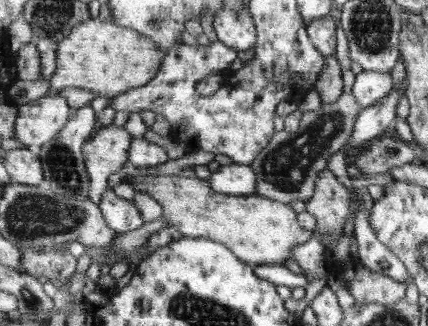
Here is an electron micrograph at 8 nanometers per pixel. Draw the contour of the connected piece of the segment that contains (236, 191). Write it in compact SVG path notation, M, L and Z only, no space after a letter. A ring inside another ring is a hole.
M231 163L222 165L217 172L211 173L207 181L214 190L233 196L256 195L258 177L250 165Z

